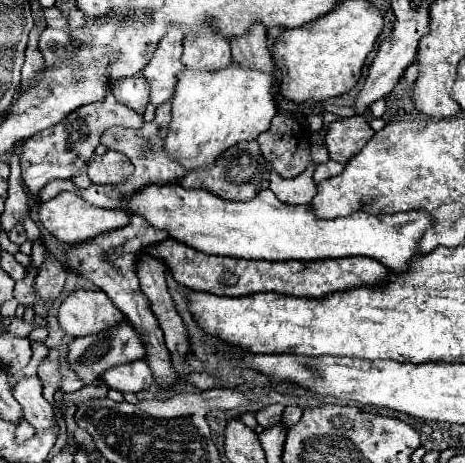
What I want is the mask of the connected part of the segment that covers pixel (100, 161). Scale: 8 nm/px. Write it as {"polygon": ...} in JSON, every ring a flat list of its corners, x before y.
{"polygon":[[107,151,105,155,95,155,89,161,87,175,93,183,123,183,131,177,133,165,123,157,123,153]]}

